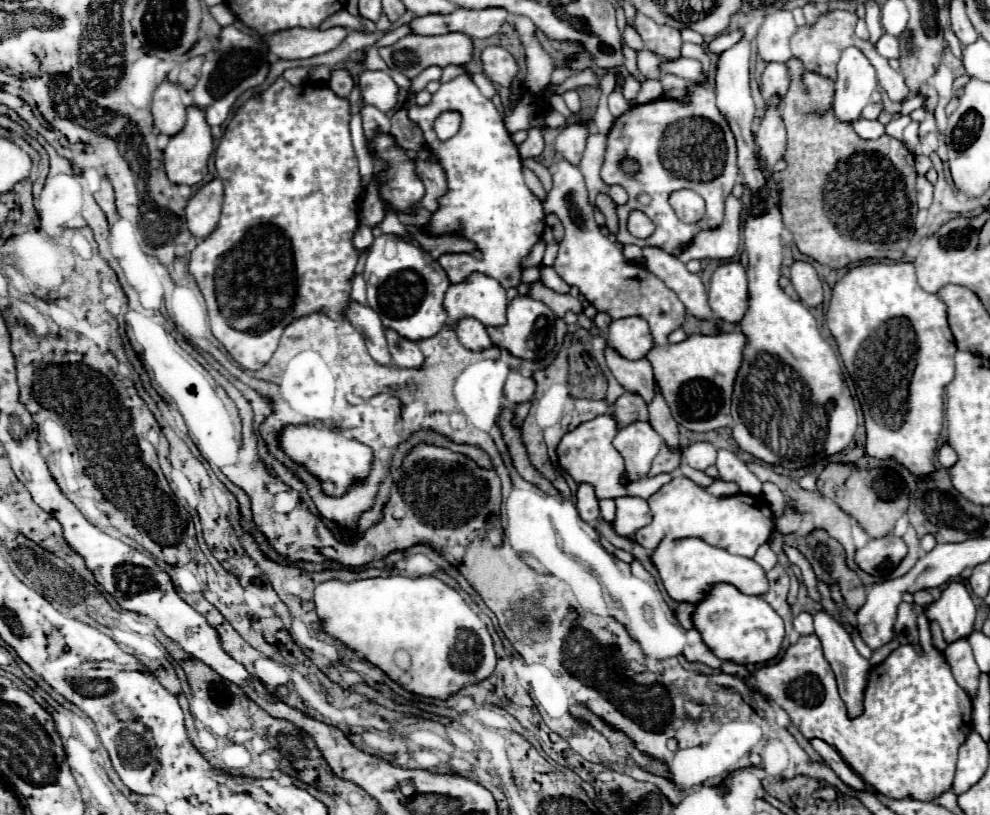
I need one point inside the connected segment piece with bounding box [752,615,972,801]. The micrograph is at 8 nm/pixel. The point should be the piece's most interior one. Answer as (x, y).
(915, 717)

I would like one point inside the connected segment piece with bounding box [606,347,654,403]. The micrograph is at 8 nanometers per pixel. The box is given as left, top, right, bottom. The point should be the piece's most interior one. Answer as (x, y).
(638, 376)

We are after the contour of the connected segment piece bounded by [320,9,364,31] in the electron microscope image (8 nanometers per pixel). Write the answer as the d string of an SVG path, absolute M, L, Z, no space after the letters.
M346 9L338 11L336 15L330 15L328 19L324 19L324 23L320 25L320 29L328 29L328 27L348 27L348 29L360 29L360 31L364 31L360 19L354 17L354 15L350 15Z

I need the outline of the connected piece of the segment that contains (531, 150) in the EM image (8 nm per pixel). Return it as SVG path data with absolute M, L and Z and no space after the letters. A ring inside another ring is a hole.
M528 129L528 139L518 145L522 159L536 159L544 151L544 139L540 129Z

